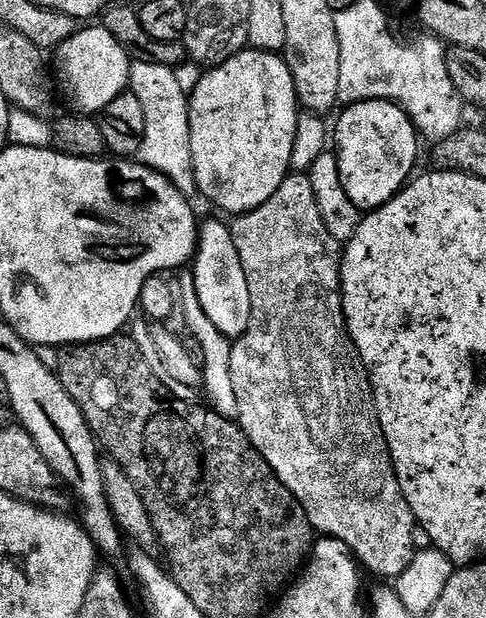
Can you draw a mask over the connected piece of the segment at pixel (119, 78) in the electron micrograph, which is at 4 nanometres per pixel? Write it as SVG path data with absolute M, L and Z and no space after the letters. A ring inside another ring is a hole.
M88 24L81 29L70 40L66 40L63 46L59 47L60 54L60 78L68 85L72 98L76 101L75 109L80 112L99 112L107 108L117 96L129 89L129 78L133 63L130 55L122 44L111 35L110 31L104 29L100 24Z

